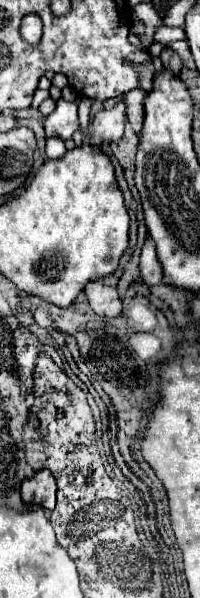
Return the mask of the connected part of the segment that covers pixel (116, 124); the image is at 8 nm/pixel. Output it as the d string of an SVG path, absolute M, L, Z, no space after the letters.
M117 103L109 111L99 111L87 129L79 129L73 135L73 141L77 147L83 145L83 139L89 139L89 143L97 149L103 147L103 143L115 143L123 137L123 123L125 123L125 105Z

